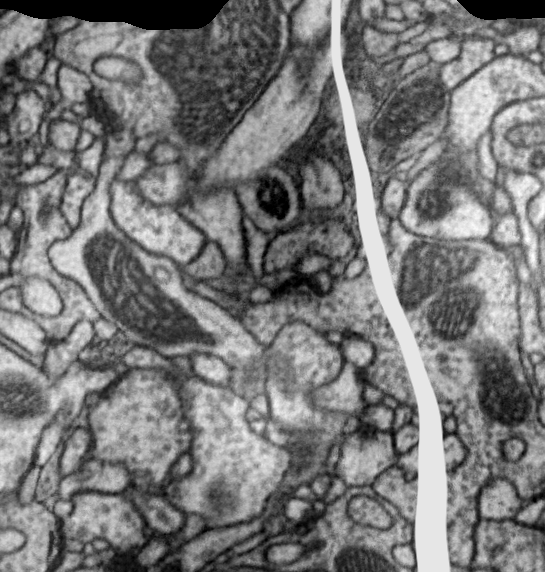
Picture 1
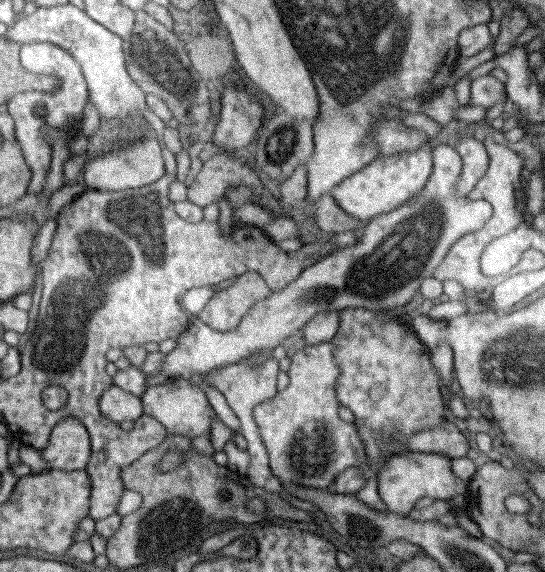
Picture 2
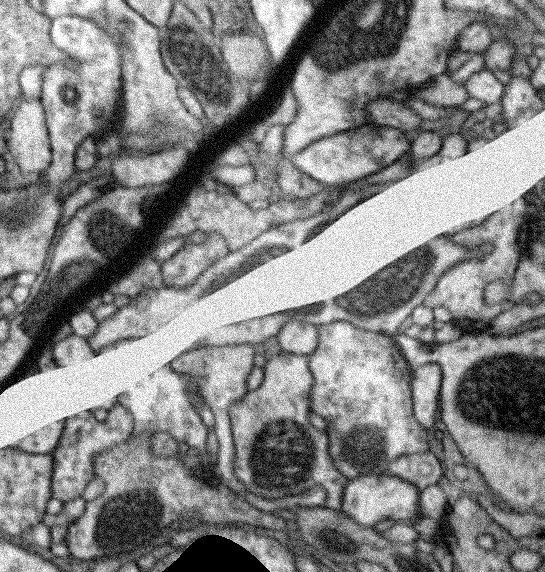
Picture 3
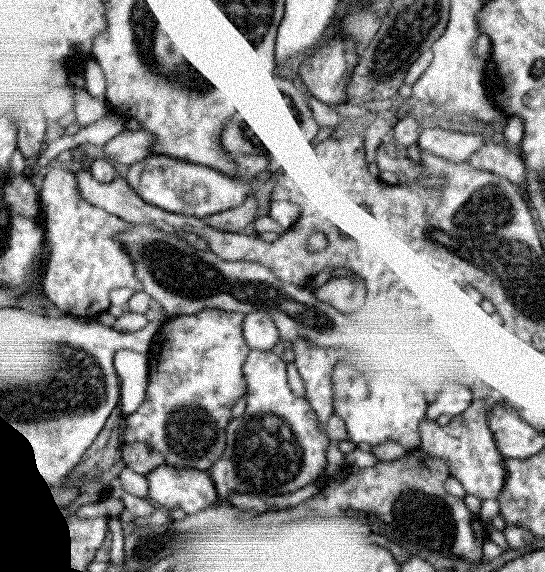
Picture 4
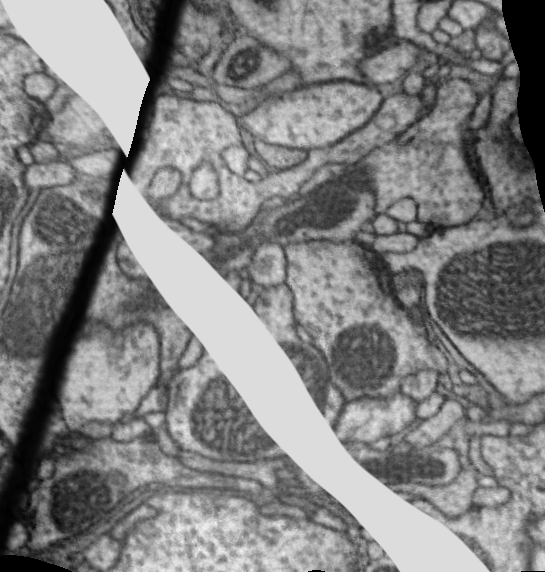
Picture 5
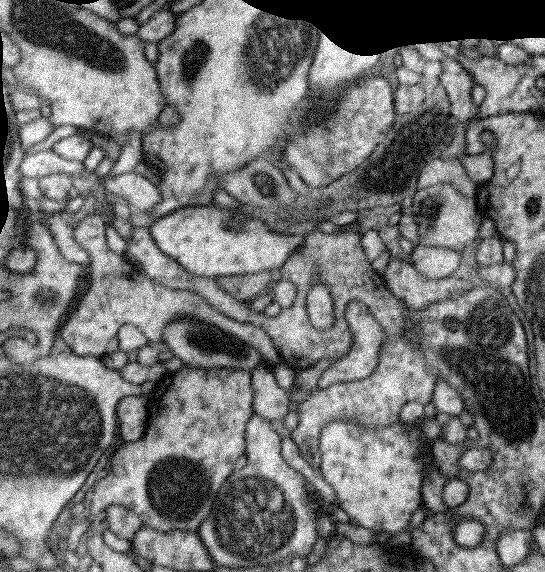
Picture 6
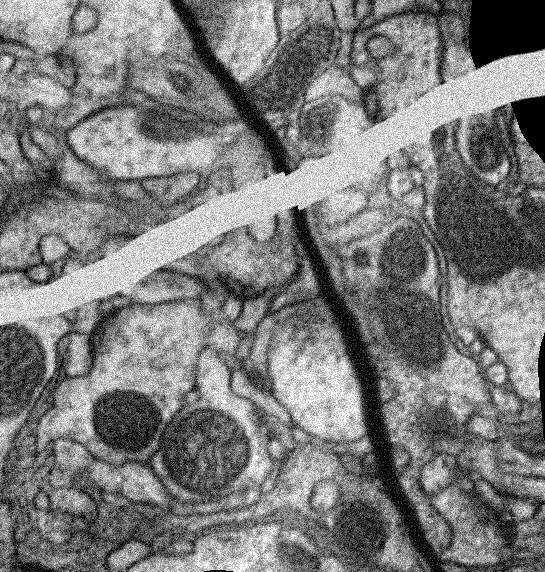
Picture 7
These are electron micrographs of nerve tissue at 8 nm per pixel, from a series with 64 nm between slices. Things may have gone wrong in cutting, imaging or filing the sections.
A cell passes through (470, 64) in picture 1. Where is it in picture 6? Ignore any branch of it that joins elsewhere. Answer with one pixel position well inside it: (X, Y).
(457, 83)

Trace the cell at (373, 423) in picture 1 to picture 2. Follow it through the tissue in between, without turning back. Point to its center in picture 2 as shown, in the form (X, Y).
(152, 364)

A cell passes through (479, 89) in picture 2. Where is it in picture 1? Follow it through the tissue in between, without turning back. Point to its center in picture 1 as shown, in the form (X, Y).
(63, 135)

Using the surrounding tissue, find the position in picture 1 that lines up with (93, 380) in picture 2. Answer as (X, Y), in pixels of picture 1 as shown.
(469, 432)

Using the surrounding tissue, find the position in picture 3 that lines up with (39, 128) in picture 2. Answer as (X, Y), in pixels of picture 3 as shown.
(65, 107)

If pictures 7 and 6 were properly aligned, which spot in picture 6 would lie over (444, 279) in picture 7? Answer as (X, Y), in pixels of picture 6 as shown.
(534, 352)

